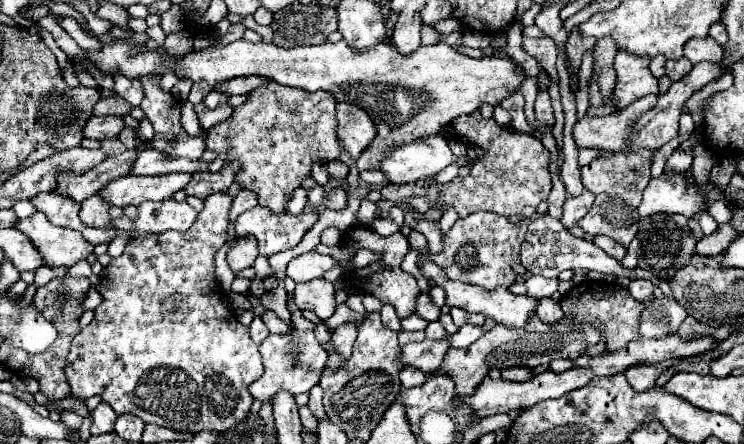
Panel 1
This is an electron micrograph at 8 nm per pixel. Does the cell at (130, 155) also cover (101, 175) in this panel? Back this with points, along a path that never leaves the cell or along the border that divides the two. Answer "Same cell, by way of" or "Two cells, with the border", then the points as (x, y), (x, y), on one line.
Same cell, by way of (104, 176)

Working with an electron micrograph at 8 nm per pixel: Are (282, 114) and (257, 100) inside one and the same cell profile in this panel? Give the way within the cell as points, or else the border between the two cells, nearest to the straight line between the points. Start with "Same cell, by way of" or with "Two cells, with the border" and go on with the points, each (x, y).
Same cell, by way of (270, 105)

